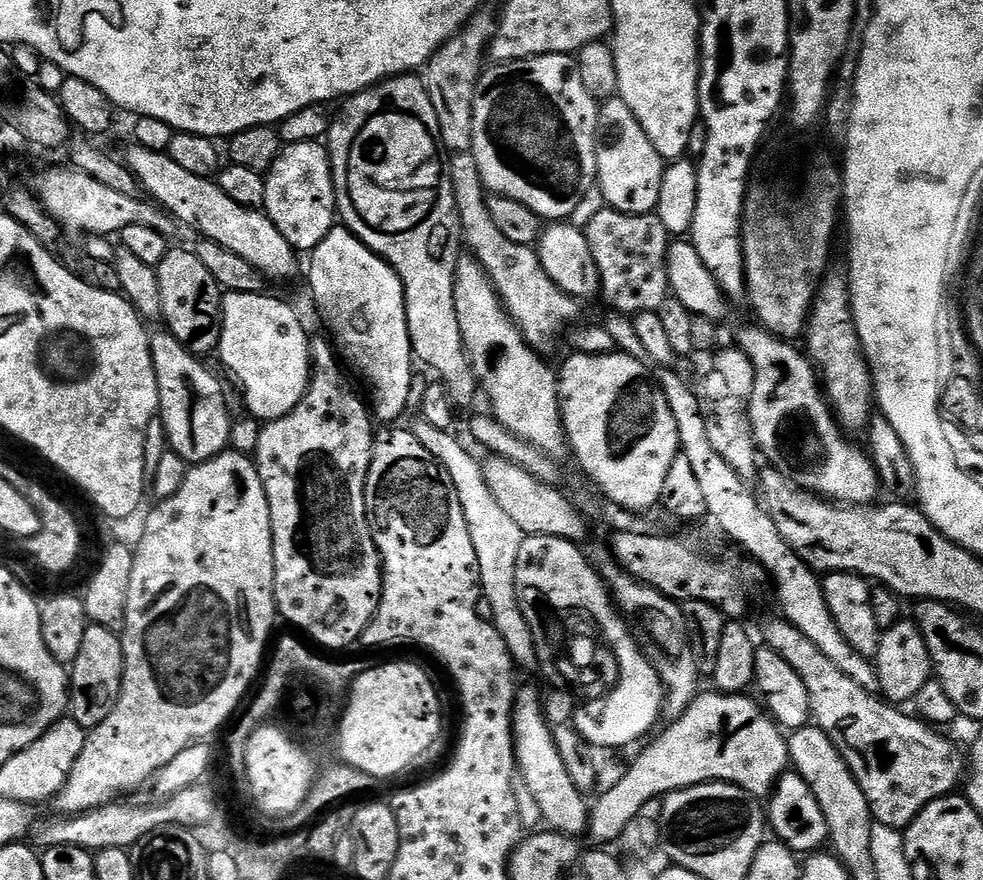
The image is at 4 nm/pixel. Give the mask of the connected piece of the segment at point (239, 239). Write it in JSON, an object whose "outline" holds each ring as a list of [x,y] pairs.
{"outline":[[[133,143],[131,147],[132,149],[122,156],[123,163],[136,176],[141,189],[147,194],[149,192],[153,196],[151,199],[176,219],[177,225],[184,227],[185,224],[186,227],[201,232],[199,235],[203,239],[218,242],[218,246],[226,246],[226,250],[234,250],[238,258],[245,260],[251,268],[257,268],[269,281],[288,280],[295,274],[298,259],[296,249],[290,246],[290,242],[286,242],[286,238],[282,238],[282,234],[278,234],[278,226],[274,226],[274,222],[270,222],[270,218],[265,216],[263,211],[238,206],[238,202],[228,197],[215,179],[207,180],[198,178],[198,174],[188,173],[184,167],[178,166],[178,162],[174,162],[174,158],[170,158],[167,152],[146,150],[137,143]]]}

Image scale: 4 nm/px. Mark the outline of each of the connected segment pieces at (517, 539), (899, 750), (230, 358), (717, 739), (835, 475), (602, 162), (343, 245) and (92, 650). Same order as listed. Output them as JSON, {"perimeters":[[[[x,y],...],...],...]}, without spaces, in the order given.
{"perimeters":[[[[417,419],[410,431],[416,435],[418,442],[434,454],[440,464],[450,474],[454,482],[454,490],[458,490],[458,502],[462,502],[462,514],[466,514],[466,526],[470,528],[470,542],[474,542],[474,554],[478,554],[478,570],[480,571],[480,591],[491,603],[493,618],[491,624],[506,642],[513,660],[521,669],[537,667],[538,657],[532,635],[518,610],[516,597],[516,567],[518,566],[518,550],[522,546],[525,534],[517,526],[506,510],[498,506],[494,494],[490,494],[490,486],[486,486],[486,478],[481,461],[475,460],[460,445],[455,431],[438,429],[430,422]]],[[[786,619],[769,622],[763,643],[782,654],[782,658],[798,670],[798,678],[802,678],[806,694],[810,694],[814,724],[829,736],[844,756],[868,799],[875,823],[903,830],[930,802],[957,791],[956,783],[959,780],[961,783],[966,772],[965,757],[963,760],[956,756],[951,742],[939,736],[935,727],[915,715],[907,716],[904,710],[858,686]]],[[[230,292],[222,300],[222,323],[220,325],[220,346],[218,357],[236,375],[238,383],[244,387],[244,404],[247,411],[261,422],[277,420],[308,393],[308,381],[312,378],[312,354],[310,336],[304,333],[300,316],[288,304],[275,300],[269,294],[258,292]]],[[[701,691],[690,702],[688,709],[675,717],[671,721],[672,725],[629,766],[628,773],[605,796],[595,797],[596,804],[594,800],[588,814],[587,835],[593,836],[597,845],[612,846],[608,844],[614,843],[627,828],[629,831],[630,825],[639,816],[642,806],[646,806],[646,802],[699,784],[737,784],[752,796],[767,797],[789,767],[788,741],[780,725],[767,715],[761,714],[752,720],[752,711],[755,710],[757,701],[752,701],[750,697],[751,695],[735,692]]],[[[755,326],[756,328],[744,328],[740,333],[737,334],[735,343],[738,345],[738,348],[748,356],[750,362],[753,364],[753,372],[754,372],[754,382],[753,382],[753,390],[752,393],[749,394],[749,398],[747,400],[747,415],[748,420],[752,426],[752,434],[753,438],[756,441],[756,446],[759,451],[759,455],[763,457],[769,465],[775,467],[777,473],[785,481],[793,480],[795,487],[797,489],[803,490],[805,492],[810,492],[814,496],[818,496],[821,498],[831,498],[836,502],[843,502],[848,506],[868,506],[873,503],[872,500],[876,495],[882,492],[882,487],[880,483],[880,479],[876,474],[876,468],[872,463],[872,459],[869,456],[869,453],[865,451],[863,447],[860,448],[856,444],[851,444],[849,437],[846,435],[843,428],[841,428],[840,423],[837,422],[835,414],[832,412],[832,406],[828,403],[824,390],[821,384],[821,381],[818,379],[817,369],[814,367],[811,360],[808,359],[807,355],[803,351],[800,352],[795,347],[797,346],[795,343],[789,342],[779,336],[773,336],[771,332],[768,331],[767,328],[763,326]]],[[[619,98],[603,101],[596,113],[596,178],[605,205],[631,216],[655,213],[665,167],[665,160],[650,146],[650,138],[638,126],[638,118],[634,118],[630,106]]],[[[343,226],[333,227],[332,232],[326,234],[324,241],[310,254],[310,260],[312,265],[308,268],[308,284],[312,287],[316,308],[328,327],[327,335],[334,341],[343,363],[369,384],[367,399],[373,417],[379,423],[381,420],[381,425],[395,425],[399,421],[396,419],[407,413],[407,398],[414,373],[414,353],[412,339],[408,336],[404,287],[398,274],[381,256],[371,252],[353,232]]],[[[89,623],[86,634],[82,634],[82,647],[78,650],[78,658],[74,658],[70,665],[68,712],[71,719],[76,720],[78,726],[86,730],[106,722],[106,718],[110,718],[110,710],[114,710],[120,697],[123,677],[123,639],[117,633],[106,630],[106,626]]]]}

